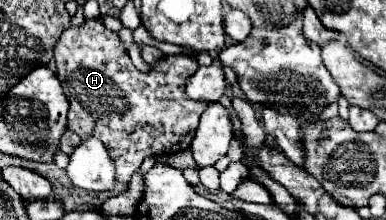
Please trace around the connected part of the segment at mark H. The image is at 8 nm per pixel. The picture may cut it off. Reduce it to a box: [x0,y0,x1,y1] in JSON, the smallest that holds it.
[53,18,211,186]

